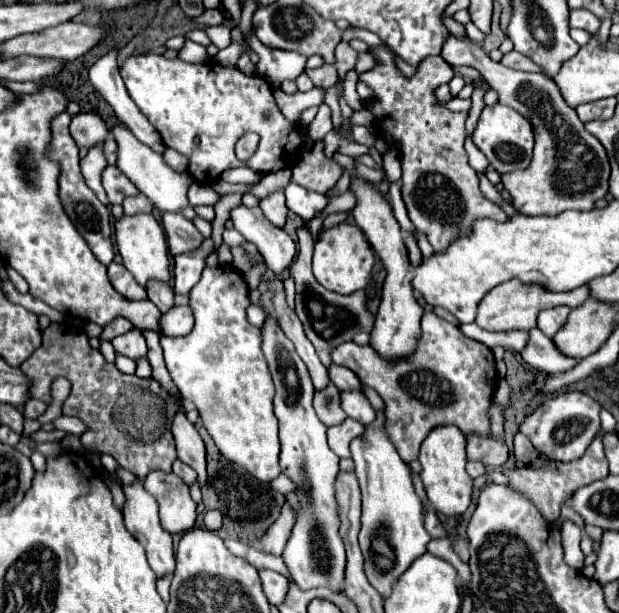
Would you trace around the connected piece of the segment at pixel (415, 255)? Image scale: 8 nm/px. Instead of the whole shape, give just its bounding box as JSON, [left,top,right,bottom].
[407,235,423,267]

